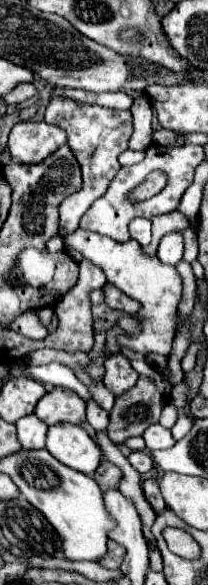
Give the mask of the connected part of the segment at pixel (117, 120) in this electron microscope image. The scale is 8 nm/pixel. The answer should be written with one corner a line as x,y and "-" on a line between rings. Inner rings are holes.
52,93
44,119
46,123
58,125
66,131
68,145
82,167
82,189
78,193
68,195
60,205
60,237
66,237
78,229
80,217
98,197
104,195
110,181
118,173
120,169
118,155
128,149
128,139
132,135
132,113
116,111
100,105
84,105
74,99

